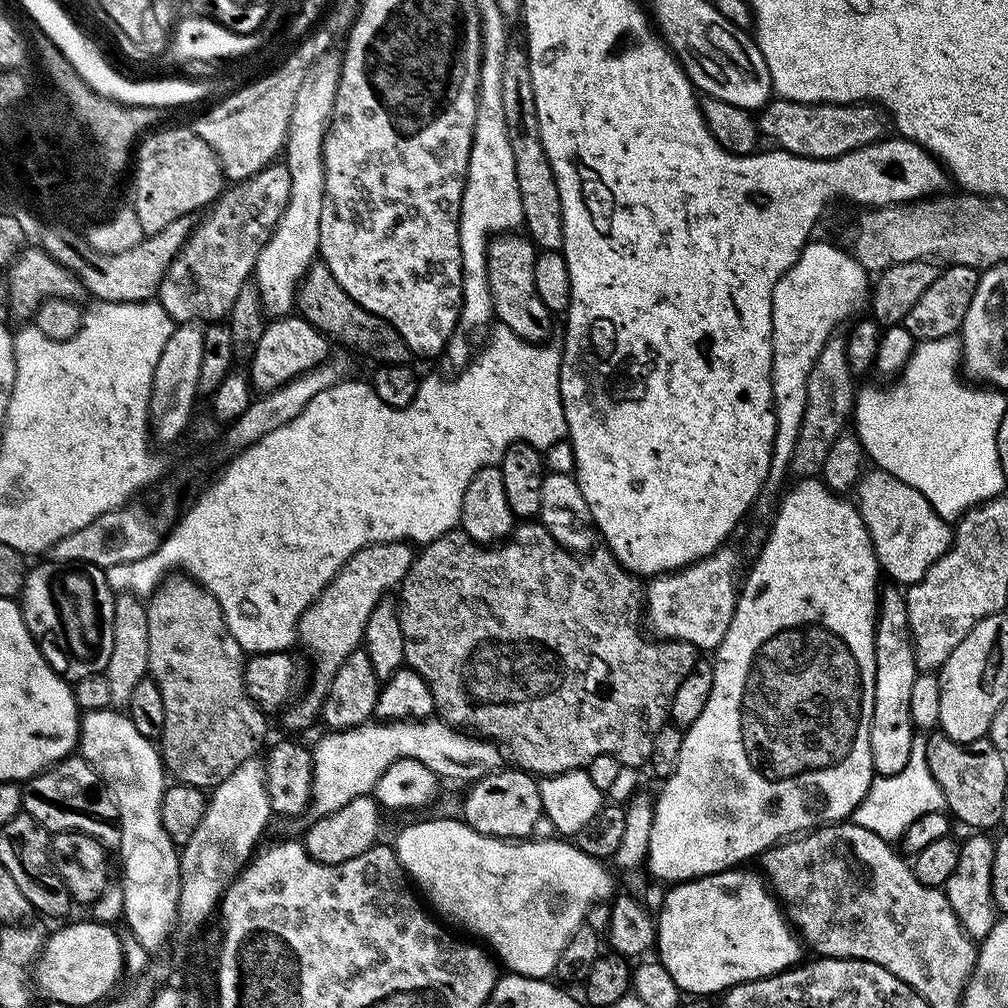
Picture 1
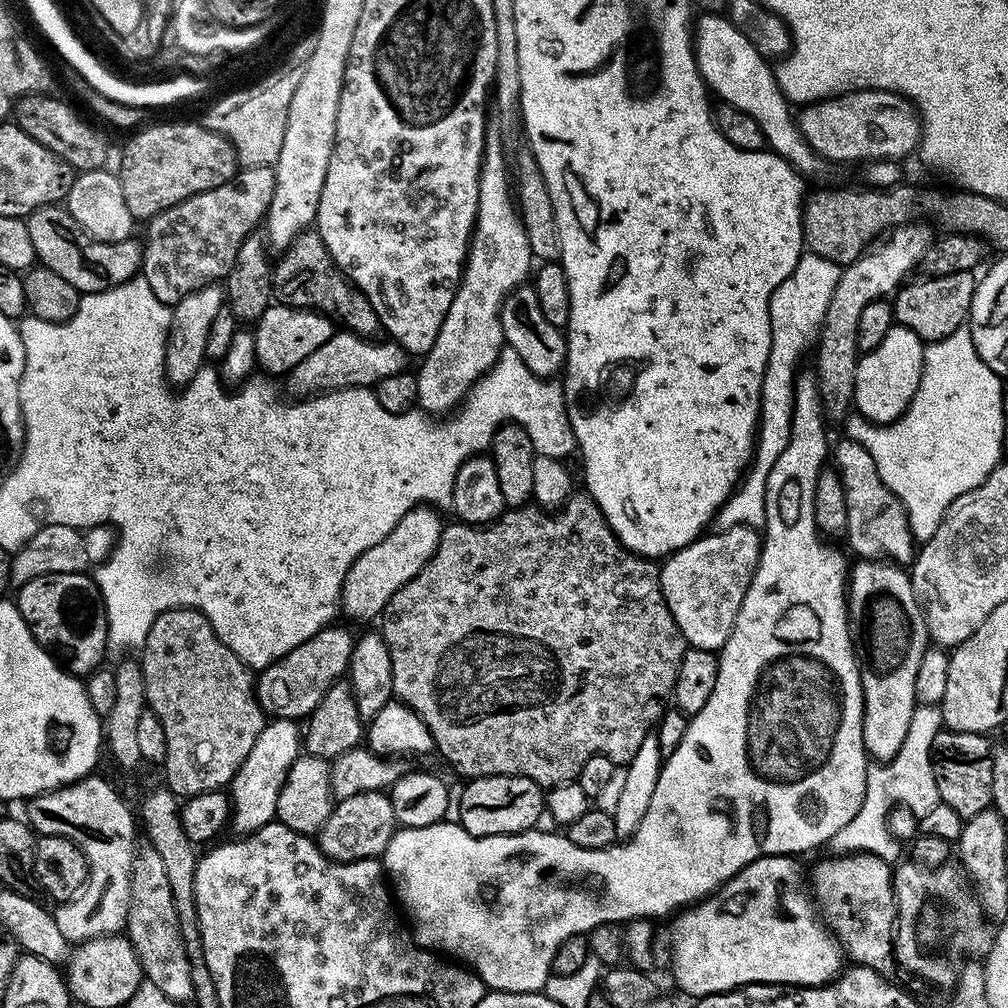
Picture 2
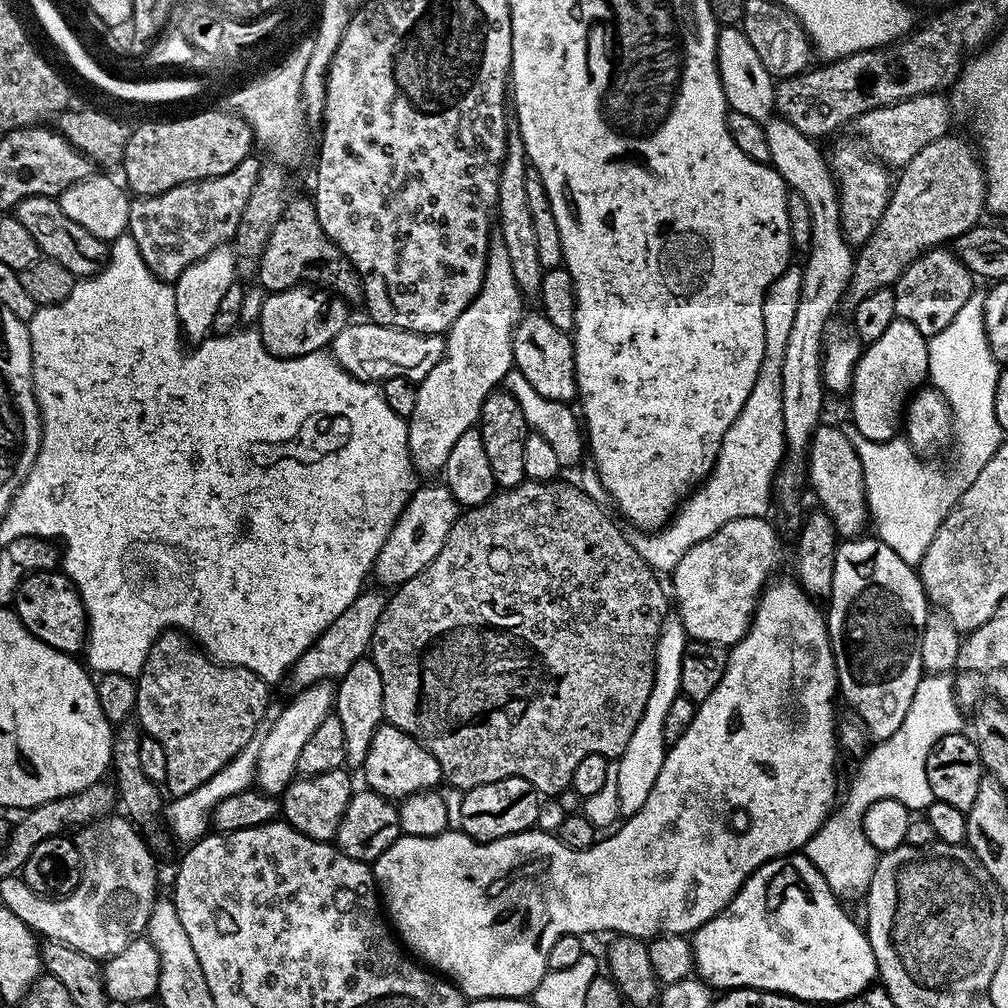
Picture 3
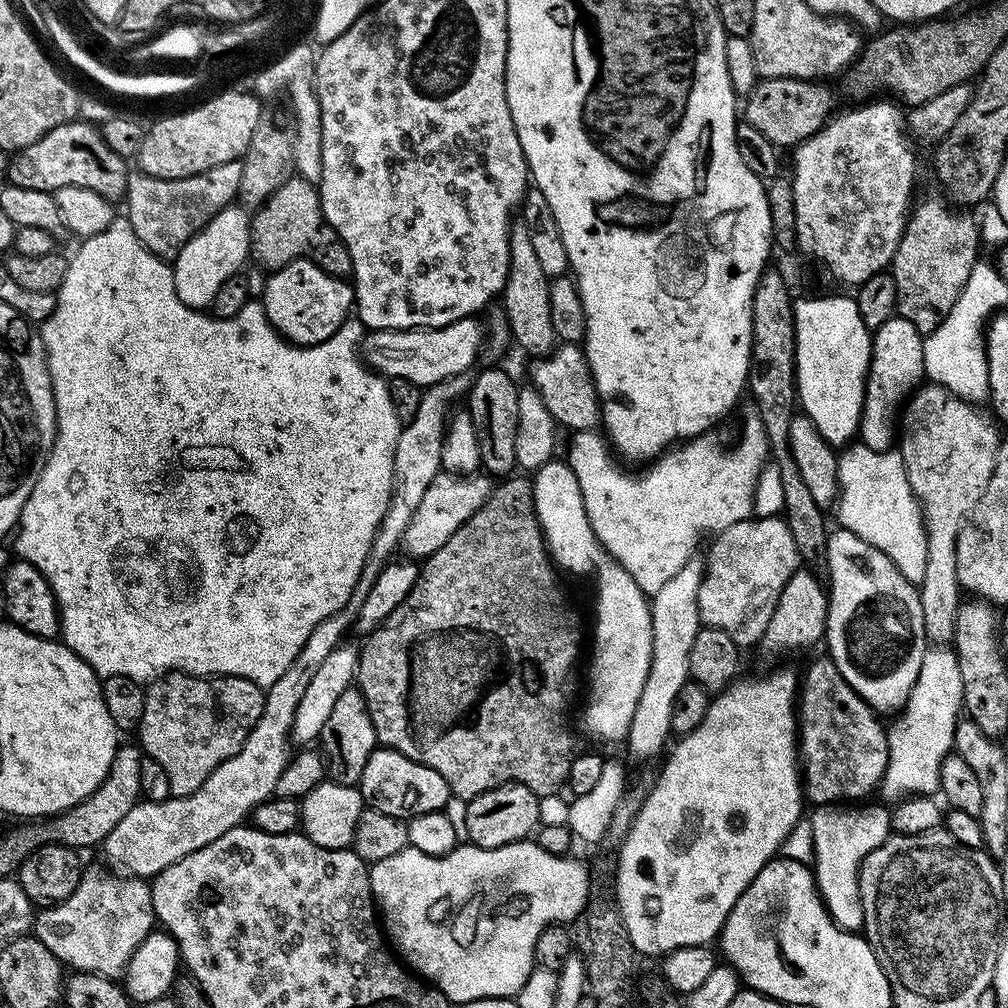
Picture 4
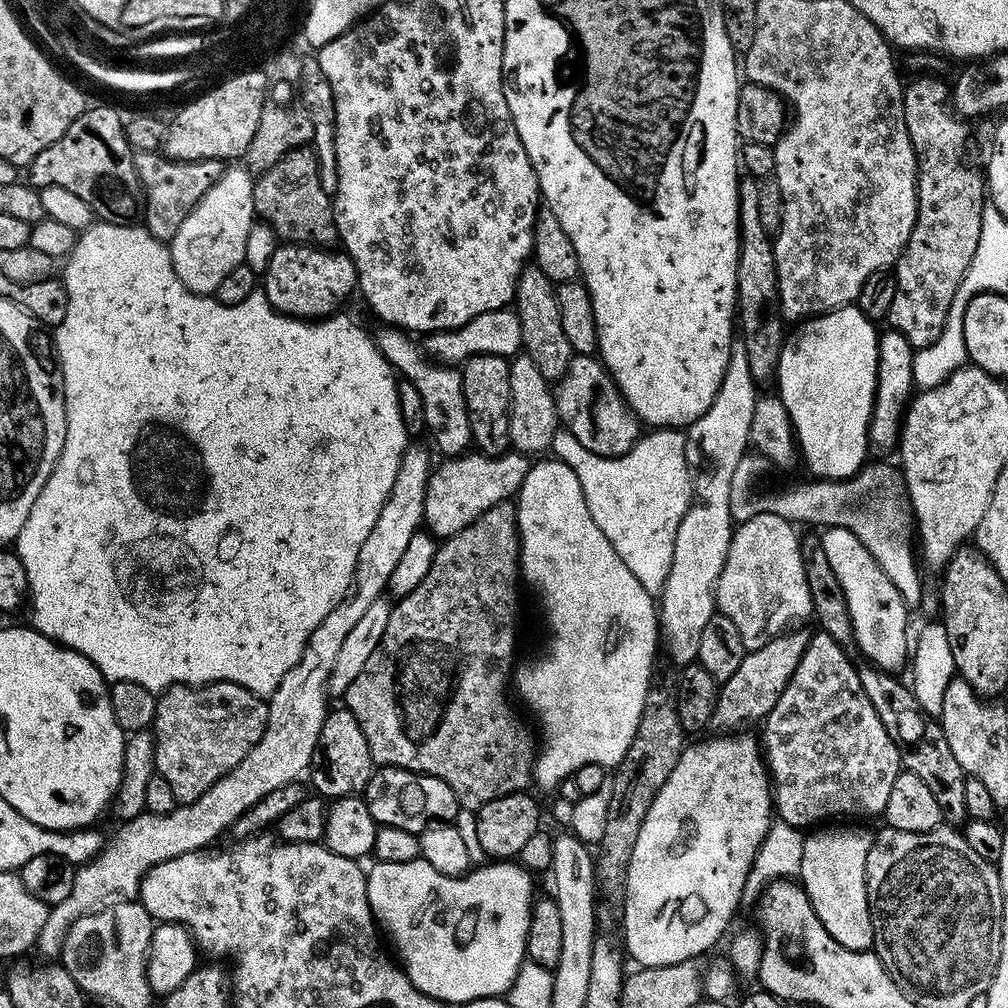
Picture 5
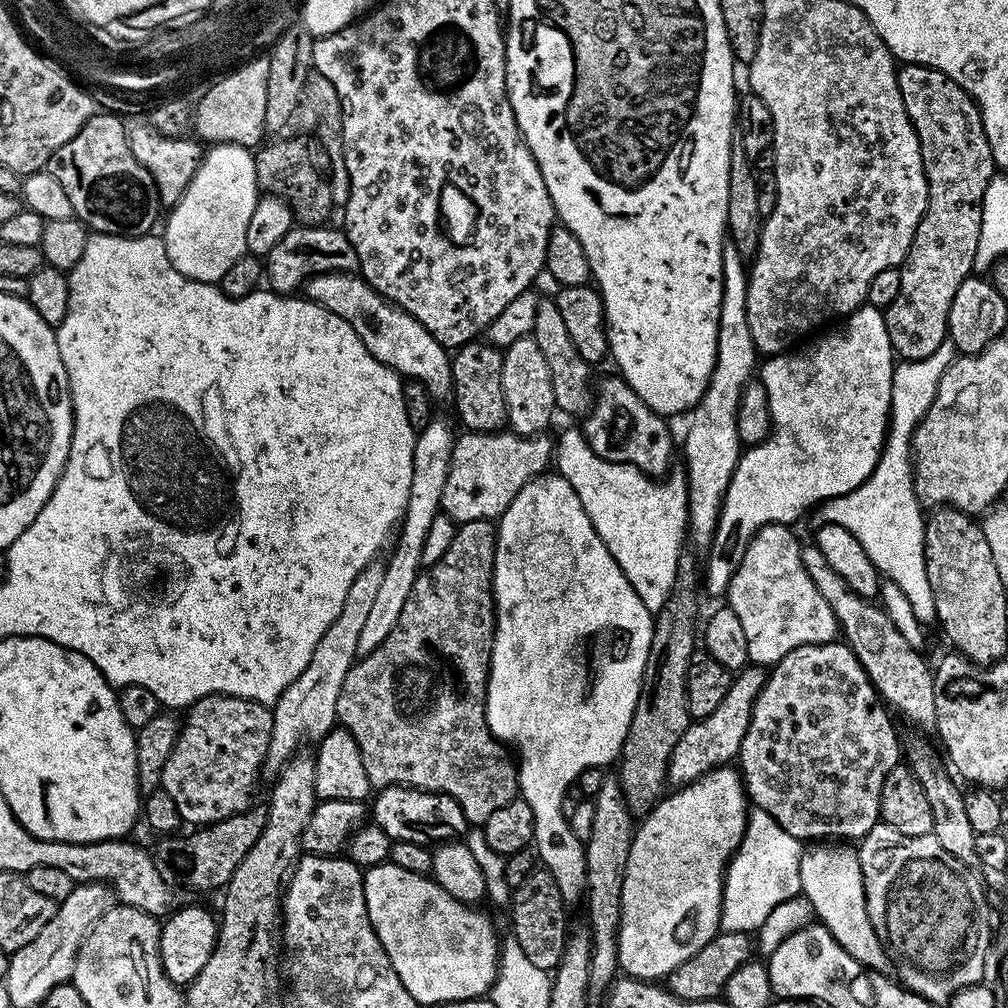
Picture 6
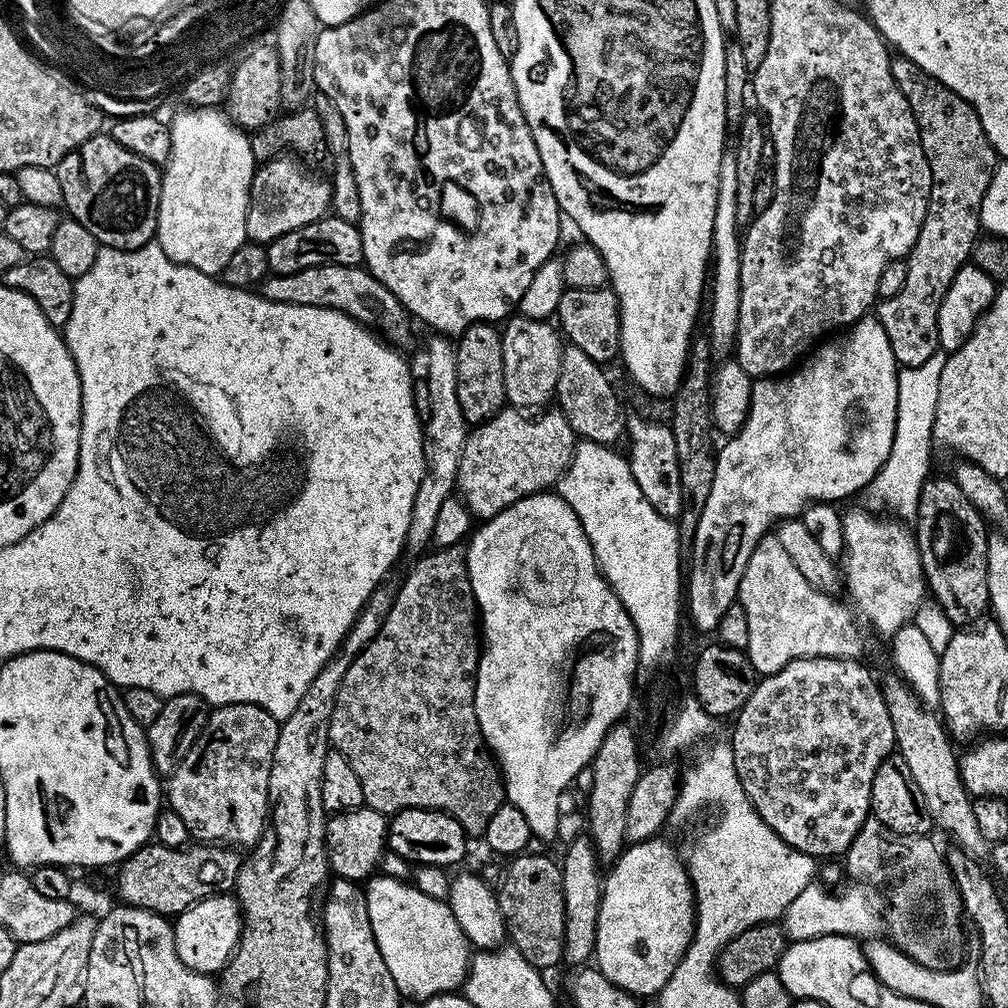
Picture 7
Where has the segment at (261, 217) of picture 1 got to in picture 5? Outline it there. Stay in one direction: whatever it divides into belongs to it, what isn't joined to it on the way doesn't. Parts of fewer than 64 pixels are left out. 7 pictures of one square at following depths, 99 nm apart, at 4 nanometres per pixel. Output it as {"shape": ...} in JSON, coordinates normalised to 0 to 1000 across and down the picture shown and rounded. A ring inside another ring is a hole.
{"shape":[[[135,151],[135,168],[143,187],[141,222],[155,238],[169,240],[192,204],[220,177],[224,163],[220,159],[171,159],[153,151]]]}

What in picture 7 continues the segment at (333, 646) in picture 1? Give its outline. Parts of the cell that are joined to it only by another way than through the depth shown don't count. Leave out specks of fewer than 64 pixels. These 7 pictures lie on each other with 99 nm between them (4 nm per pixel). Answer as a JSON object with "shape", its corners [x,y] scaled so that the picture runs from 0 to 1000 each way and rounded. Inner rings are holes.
{"shape":[[[501,403],[497,405],[495,411],[481,417],[479,421],[471,422],[465,428],[462,442],[458,446],[458,458],[454,462],[452,482],[456,495],[467,506],[473,517],[482,517],[505,504],[510,498],[529,492],[531,488],[547,485],[556,475],[556,471],[565,462],[567,453],[571,450],[573,434],[567,428],[565,419],[562,419],[562,415],[555,407],[544,408],[540,407],[529,412],[532,414],[527,417],[524,414],[527,412]]]}

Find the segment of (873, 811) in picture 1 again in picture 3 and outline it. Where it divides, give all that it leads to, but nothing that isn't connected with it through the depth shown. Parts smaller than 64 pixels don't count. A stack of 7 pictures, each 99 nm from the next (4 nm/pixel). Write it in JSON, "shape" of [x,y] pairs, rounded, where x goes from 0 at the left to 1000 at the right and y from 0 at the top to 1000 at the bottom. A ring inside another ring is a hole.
{"shape":[[[940,669],[914,671],[911,685],[907,685],[907,696],[903,696],[895,720],[891,720],[883,732],[866,737],[852,755],[853,763],[841,782],[849,794],[841,794],[837,799],[834,797],[798,836],[797,848],[817,868],[823,883],[834,894],[842,895],[852,885],[853,888],[860,886],[869,862],[871,842],[856,823],[860,802],[872,793],[889,793],[902,804],[920,804],[926,793],[923,776],[919,776],[919,752],[936,730],[953,725],[952,709],[954,703],[948,697],[945,672]]]}

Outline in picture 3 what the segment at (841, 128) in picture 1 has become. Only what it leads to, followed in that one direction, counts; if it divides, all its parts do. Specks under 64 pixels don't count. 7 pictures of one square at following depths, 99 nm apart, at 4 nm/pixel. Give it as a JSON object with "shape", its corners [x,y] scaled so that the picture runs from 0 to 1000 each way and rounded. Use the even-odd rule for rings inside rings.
{"shape":[[[920,91],[895,101],[887,101],[883,105],[871,105],[867,109],[859,109],[847,120],[849,131],[854,135],[856,146],[868,155],[874,163],[885,169],[892,169],[911,153],[923,141],[941,134],[940,122],[946,119],[939,94],[933,91]]]}

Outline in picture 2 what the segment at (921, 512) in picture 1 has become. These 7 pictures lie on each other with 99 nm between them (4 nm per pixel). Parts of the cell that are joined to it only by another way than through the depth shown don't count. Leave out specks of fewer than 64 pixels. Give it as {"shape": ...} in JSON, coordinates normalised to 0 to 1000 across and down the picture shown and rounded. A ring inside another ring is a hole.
{"shape":[[[842,435],[834,436],[825,448],[824,459],[835,474],[835,482],[839,486],[839,537],[850,548],[850,553],[859,556],[880,554],[894,562],[904,561],[907,555],[907,533],[897,501],[876,480],[859,443]]]}

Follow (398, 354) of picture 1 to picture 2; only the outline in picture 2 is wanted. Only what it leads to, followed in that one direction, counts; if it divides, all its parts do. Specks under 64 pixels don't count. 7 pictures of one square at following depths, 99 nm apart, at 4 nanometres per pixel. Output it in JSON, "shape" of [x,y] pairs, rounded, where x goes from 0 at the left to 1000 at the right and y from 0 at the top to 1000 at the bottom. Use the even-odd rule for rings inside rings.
{"shape":[[[307,228],[298,231],[289,244],[281,247],[279,254],[282,255],[273,259],[270,268],[270,293],[277,301],[328,311],[334,318],[337,316],[341,320],[338,322],[344,328],[356,333],[373,335],[378,332],[379,322],[371,304],[367,304],[363,292],[359,292],[359,288],[333,263],[331,256],[327,256],[327,248],[323,248],[316,230]]]}

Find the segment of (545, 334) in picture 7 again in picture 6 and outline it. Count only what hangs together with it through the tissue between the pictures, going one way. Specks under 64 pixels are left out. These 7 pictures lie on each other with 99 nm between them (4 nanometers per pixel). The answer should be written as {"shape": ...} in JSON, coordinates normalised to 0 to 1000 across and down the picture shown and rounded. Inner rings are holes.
{"shape":[[[527,331],[514,335],[514,339],[499,346],[499,351],[498,391],[502,395],[503,424],[516,433],[535,433],[547,419],[548,412],[554,409],[542,355]]]}

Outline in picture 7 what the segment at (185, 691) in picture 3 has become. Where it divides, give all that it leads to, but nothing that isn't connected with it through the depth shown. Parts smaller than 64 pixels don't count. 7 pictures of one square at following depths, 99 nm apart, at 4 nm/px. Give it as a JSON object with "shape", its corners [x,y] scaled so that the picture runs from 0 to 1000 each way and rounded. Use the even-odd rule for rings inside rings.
{"shape":[[[219,698],[211,701],[200,728],[188,740],[183,755],[165,774],[165,798],[185,815],[191,834],[219,839],[249,842],[262,828],[268,813],[266,781],[272,740],[276,736],[279,715],[272,713],[260,700],[251,698]]]}

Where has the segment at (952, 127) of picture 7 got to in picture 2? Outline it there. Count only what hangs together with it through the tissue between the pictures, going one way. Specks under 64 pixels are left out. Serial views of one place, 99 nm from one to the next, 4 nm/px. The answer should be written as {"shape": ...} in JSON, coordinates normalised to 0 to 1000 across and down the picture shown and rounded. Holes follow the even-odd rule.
{"shape":[[[955,270],[912,277],[906,282],[898,281],[888,291],[885,302],[888,320],[901,324],[917,339],[937,336],[951,325],[957,324],[963,300],[966,298],[969,275],[963,270]]]}

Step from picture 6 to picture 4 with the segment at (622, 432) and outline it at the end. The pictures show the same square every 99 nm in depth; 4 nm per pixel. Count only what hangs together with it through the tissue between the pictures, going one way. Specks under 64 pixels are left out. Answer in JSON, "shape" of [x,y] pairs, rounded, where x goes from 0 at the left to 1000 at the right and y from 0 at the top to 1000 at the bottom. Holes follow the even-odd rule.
{"shape":[[[557,340],[542,353],[527,358],[527,384],[542,399],[542,407],[550,414],[557,426],[567,429],[581,429],[590,426],[596,420],[595,396],[587,378],[587,368],[583,356],[575,341]]]}

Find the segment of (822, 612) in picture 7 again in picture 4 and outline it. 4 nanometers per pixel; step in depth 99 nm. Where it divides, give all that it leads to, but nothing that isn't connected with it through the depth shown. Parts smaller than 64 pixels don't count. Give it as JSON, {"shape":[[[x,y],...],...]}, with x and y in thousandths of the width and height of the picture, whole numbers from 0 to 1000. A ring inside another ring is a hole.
{"shape":[[[769,512],[733,516],[728,522],[712,529],[707,536],[710,537],[700,551],[698,572],[692,581],[694,618],[703,623],[720,625],[720,629],[724,629],[724,633],[728,633],[735,644],[742,645],[745,639],[746,642],[753,640],[761,618],[772,601],[777,582],[795,559],[794,550],[789,544],[788,533],[781,524],[780,516]]]}

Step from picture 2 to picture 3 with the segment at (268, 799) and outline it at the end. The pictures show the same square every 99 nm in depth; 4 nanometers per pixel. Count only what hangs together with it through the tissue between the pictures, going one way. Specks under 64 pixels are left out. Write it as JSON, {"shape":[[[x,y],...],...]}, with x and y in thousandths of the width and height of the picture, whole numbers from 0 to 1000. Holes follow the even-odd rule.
{"shape":[[[328,678],[308,680],[306,683],[297,684],[295,689],[274,710],[270,719],[265,719],[264,725],[257,731],[258,743],[254,749],[253,781],[267,790],[277,791],[282,783],[290,777],[295,769],[296,748],[300,748],[300,740],[312,724],[319,718],[321,713],[331,702],[331,683]],[[263,729],[263,730],[262,730]],[[262,730],[262,731],[261,731]]]}

